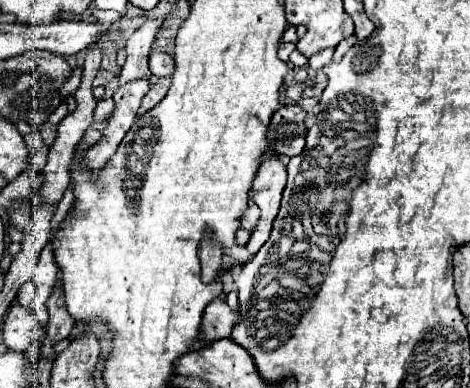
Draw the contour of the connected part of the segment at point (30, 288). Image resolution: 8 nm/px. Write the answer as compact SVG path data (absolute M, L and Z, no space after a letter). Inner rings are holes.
M26 282L18 288L18 302L32 308L32 298L34 298L34 282Z

